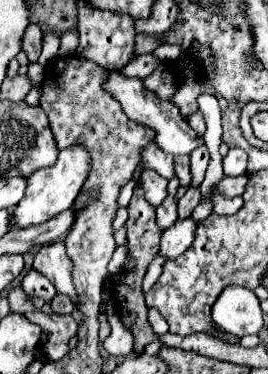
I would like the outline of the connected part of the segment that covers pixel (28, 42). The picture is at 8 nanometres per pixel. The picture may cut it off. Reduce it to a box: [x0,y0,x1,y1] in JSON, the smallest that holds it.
[21,25,43,63]

